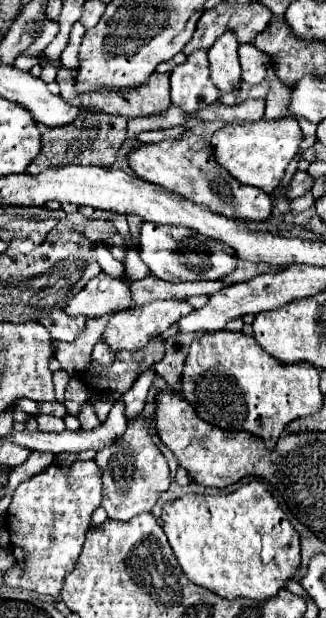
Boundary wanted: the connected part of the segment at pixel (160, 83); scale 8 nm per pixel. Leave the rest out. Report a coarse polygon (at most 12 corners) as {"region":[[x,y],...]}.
{"region":[[60,67],[56,81],[74,107],[126,119],[166,113],[170,73],[124,93],[76,95],[76,71]]}

